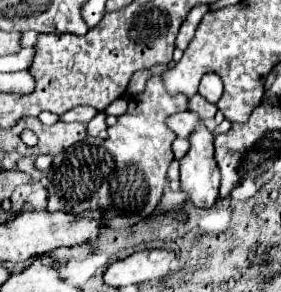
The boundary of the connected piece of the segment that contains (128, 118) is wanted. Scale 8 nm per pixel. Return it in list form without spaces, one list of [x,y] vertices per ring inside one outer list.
[[[153,76],[147,82],[145,92],[131,98],[127,112],[109,128],[105,140],[89,136],[53,158],[51,170],[47,172],[47,210],[65,214],[99,210],[101,226],[111,230],[125,230],[147,220],[165,192],[167,170],[173,162],[171,144],[175,132],[165,120],[185,108],[187,98],[181,94],[169,96],[161,86],[161,76]]]

